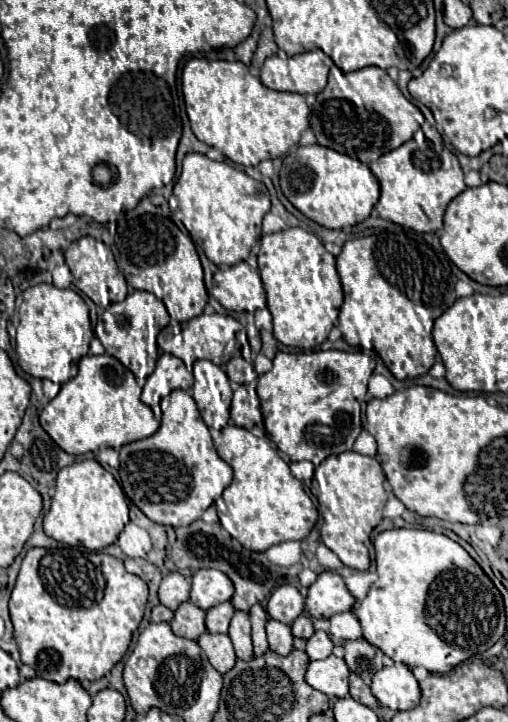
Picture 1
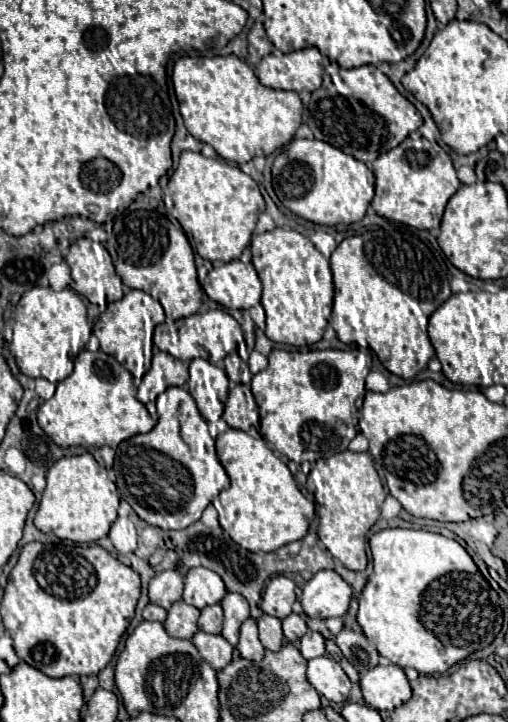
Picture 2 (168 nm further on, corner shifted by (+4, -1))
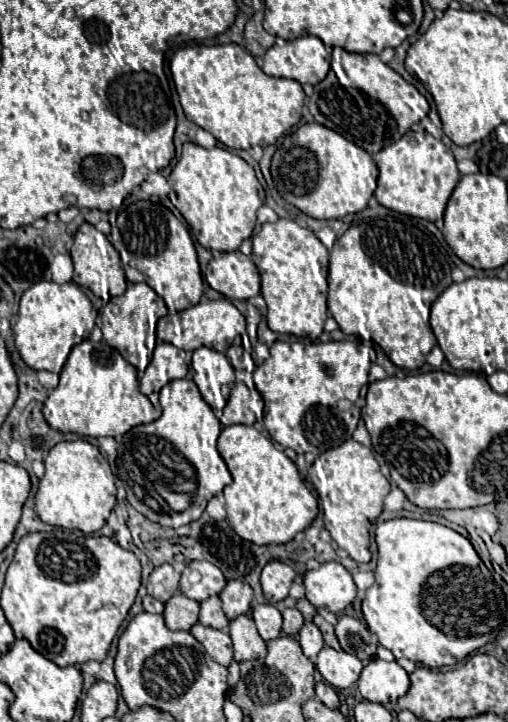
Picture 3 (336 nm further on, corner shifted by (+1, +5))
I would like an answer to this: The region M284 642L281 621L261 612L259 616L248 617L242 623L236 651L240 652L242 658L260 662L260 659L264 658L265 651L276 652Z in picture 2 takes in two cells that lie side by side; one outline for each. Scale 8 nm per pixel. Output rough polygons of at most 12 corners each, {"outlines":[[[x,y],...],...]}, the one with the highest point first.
{"outlines":[[[256,616],[260,643],[276,652],[285,642],[281,621]],[[256,616],[242,623],[236,651],[242,658],[260,662],[260,643]]]}

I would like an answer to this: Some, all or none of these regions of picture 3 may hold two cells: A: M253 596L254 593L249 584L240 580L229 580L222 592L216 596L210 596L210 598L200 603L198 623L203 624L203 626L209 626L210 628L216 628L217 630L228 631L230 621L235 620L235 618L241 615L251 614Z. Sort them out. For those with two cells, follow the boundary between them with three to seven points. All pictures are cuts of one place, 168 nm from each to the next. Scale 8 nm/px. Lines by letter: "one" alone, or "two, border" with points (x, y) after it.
A: two, border (219, 595), (222, 612), (229, 621)

